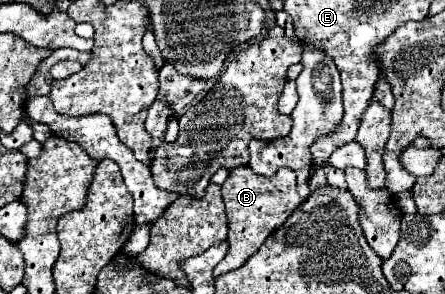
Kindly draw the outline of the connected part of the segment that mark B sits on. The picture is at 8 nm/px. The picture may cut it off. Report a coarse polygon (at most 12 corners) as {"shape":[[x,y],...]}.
{"shape":[[249,166],[221,190],[229,250],[213,278],[243,266],[303,202],[295,172]]}

